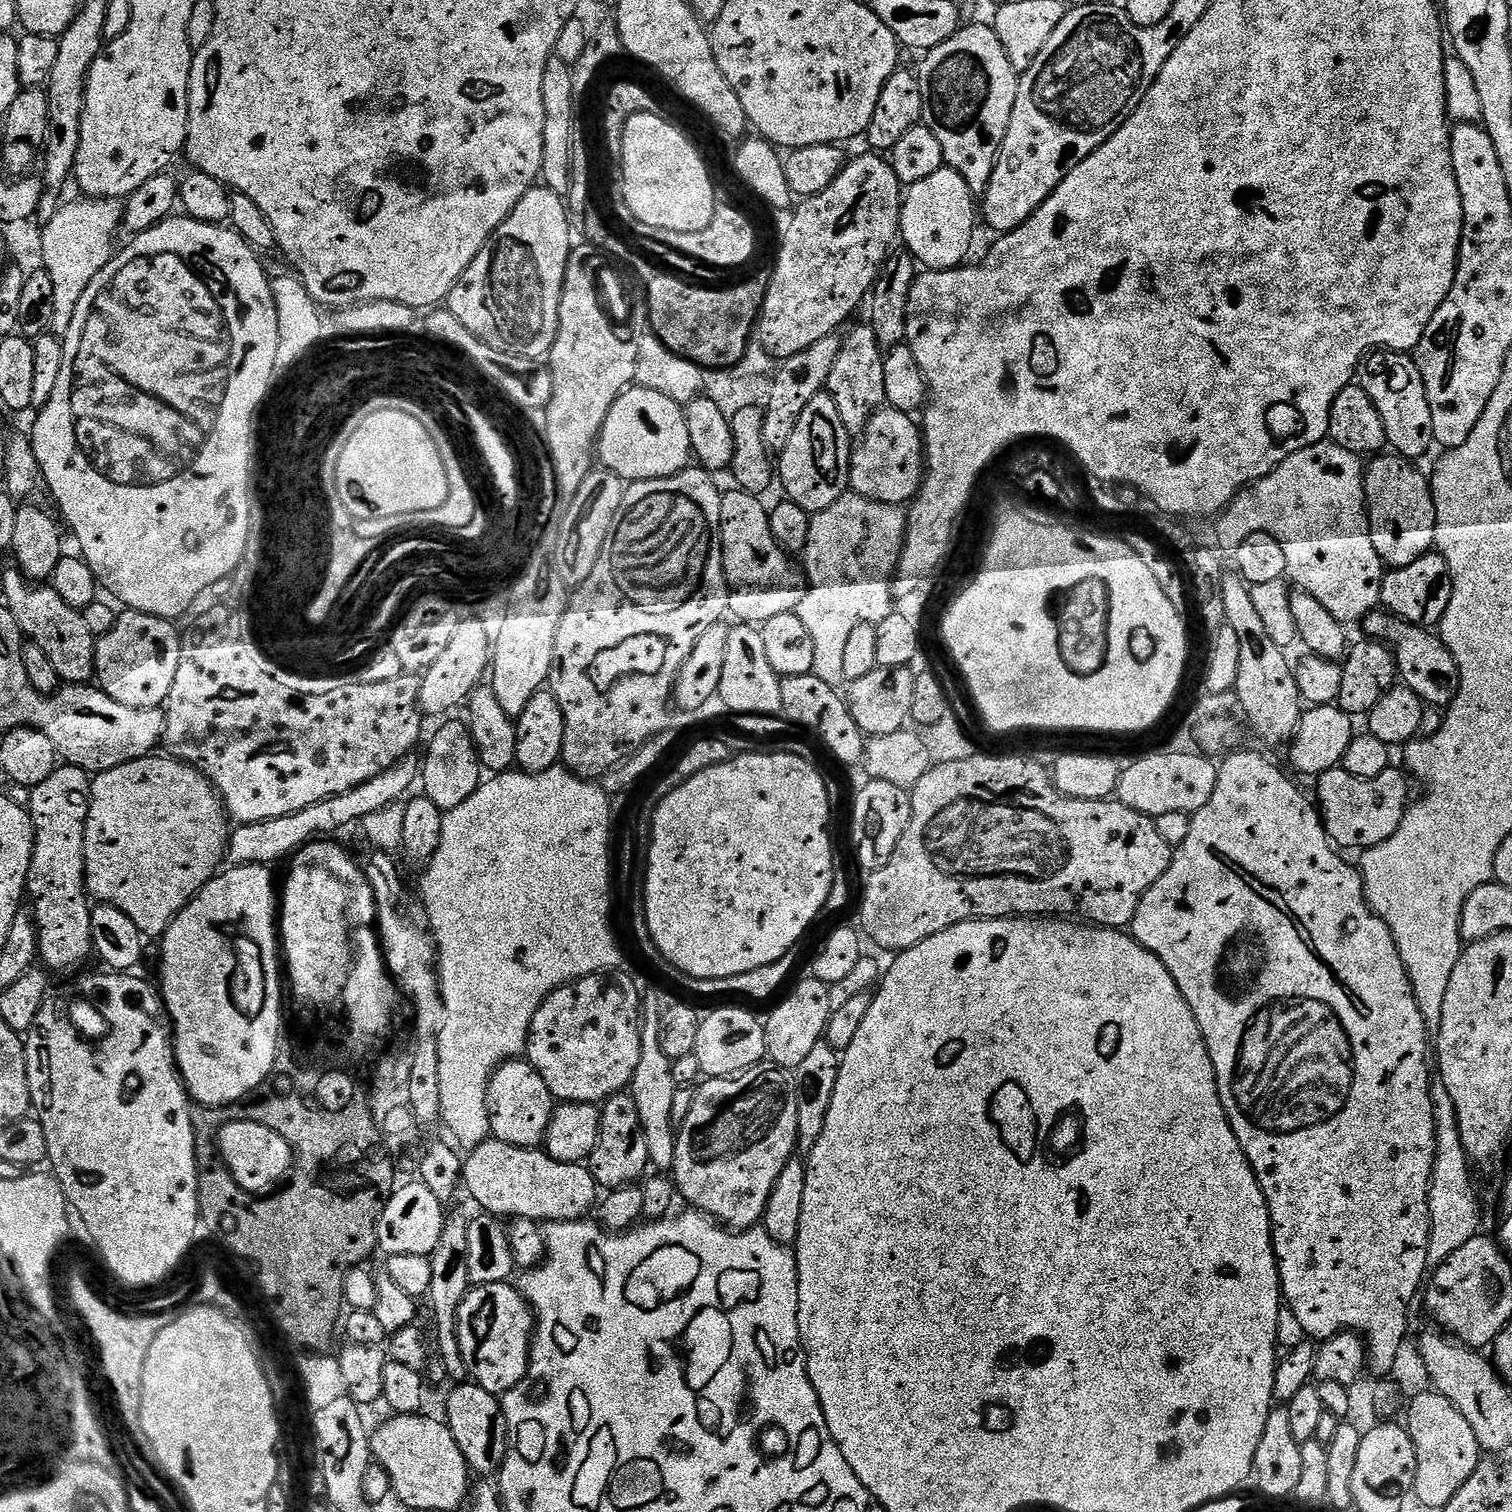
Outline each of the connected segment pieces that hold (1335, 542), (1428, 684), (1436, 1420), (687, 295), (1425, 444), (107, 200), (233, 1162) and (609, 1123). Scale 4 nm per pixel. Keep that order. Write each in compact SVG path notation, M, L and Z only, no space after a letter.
M1327 438L1314 446L1306 446L1306 450L1290 454L1290 458L1286 458L1286 462L1277 466L1269 476L1247 485L1237 494L1215 521L1216 540L1228 554L1232 554L1237 546L1246 542L1246 538L1250 538L1250 534L1270 534L1286 554L1287 579L1299 591L1307 592L1310 598L1318 598L1318 602L1322 602L1322 606L1326 606L1326 610L1330 610L1341 624L1351 626L1362 616L1360 592L1380 593L1386 575L1386 565L1378 550L1374 550L1374 542L1368 533L1368 505L1364 503L1365 471L1366 464L1361 457L1350 454L1350 450L1342 450L1342 446Z
M1387 611L1372 612L1363 617L1362 625L1371 639L1387 644L1396 657L1396 671L1403 687L1414 690L1425 705L1439 710L1447 709L1454 702L1460 689L1458 666L1435 631L1422 628L1419 624L1408 624Z
M1435 1390L1420 1392L1411 1397L1406 1408L1406 1427L1410 1438L1414 1442L1414 1450L1418 1458L1416 1467L1416 1487L1414 1496L1417 1496L1428 1508L1442 1510L1466 1486L1466 1478L1474 1474L1480 1465L1482 1453L1478 1446L1478 1438L1474 1438L1474 1429L1466 1418L1445 1396Z
M636 256L632 260L632 268L640 275L644 288L648 291L648 322L651 335L656 336L678 358L686 358L686 362L694 362L705 370L725 370L734 367L748 352L753 343L754 333L758 328L760 311L768 293L769 277L756 276L753 280L744 280L733 288L695 288L660 268L655 268L648 260Z
M1387 350L1369 352L1360 361L1358 383L1362 390L1366 390L1366 394L1370 394L1370 402L1374 402L1378 414L1382 414L1382 426L1386 426L1386 438L1395 455L1409 462L1416 462L1419 456L1426 455L1431 448L1434 448L1434 422L1430 414L1430 402L1426 398L1426 386L1422 382L1422 374L1411 355Z
M115 197L80 198L78 202L61 205L54 218L42 229L42 252L44 270L50 274L54 285L54 315L51 319L50 330L55 336L63 337L70 328L74 310L87 286L105 267L114 255L116 245L114 238L123 225L123 203Z
M229 1120L220 1130L218 1152L232 1177L250 1194L264 1194L275 1189L289 1175L294 1164L291 1146L267 1123L259 1124L256 1120Z
M631 1094L611 1096L604 1101L600 1108L600 1137L588 1156L586 1166L597 1185L604 1190L635 1185L649 1171L646 1134L642 1134L642 1124Z

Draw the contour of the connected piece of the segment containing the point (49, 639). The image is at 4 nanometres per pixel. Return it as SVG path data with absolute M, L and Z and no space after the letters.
M15 566L4 572L3 603L14 614L21 633L50 658L65 685L88 684L95 677L97 637L90 634L81 609L62 602L51 586L31 586Z

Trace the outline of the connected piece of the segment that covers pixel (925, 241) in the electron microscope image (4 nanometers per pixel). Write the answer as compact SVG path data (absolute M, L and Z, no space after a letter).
M947 166L934 170L930 178L907 185L900 205L900 236L917 265L933 272L959 268L969 259L972 235L978 224L978 200L966 186L966 178Z

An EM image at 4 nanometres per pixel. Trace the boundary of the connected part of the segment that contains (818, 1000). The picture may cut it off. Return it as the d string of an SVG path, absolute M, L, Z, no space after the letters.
M800 978L781 999L780 1005L763 1021L764 1037L768 1047L766 1056L775 1067L794 1070L810 1055L810 1050L824 1040L824 1031L834 1007L833 989L821 981Z

